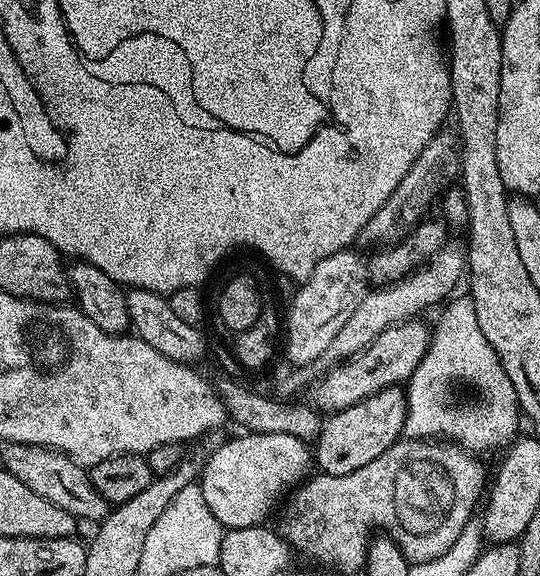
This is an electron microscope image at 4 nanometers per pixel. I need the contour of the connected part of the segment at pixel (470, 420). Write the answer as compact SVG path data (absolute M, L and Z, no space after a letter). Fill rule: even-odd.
M471 295L459 296L447 301L443 309L445 312L441 314L436 328L434 324L427 354L406 381L408 413L404 436L445 436L461 448L473 454L481 454L487 448L503 449L517 439L521 431L522 413L516 403L514 386L510 386L510 378L506 378L506 370L502 370L502 362L498 362L498 354L494 354L494 346L490 346L486 334L482 334L478 326ZM452 384L469 384L480 397L473 404L448 404Z

